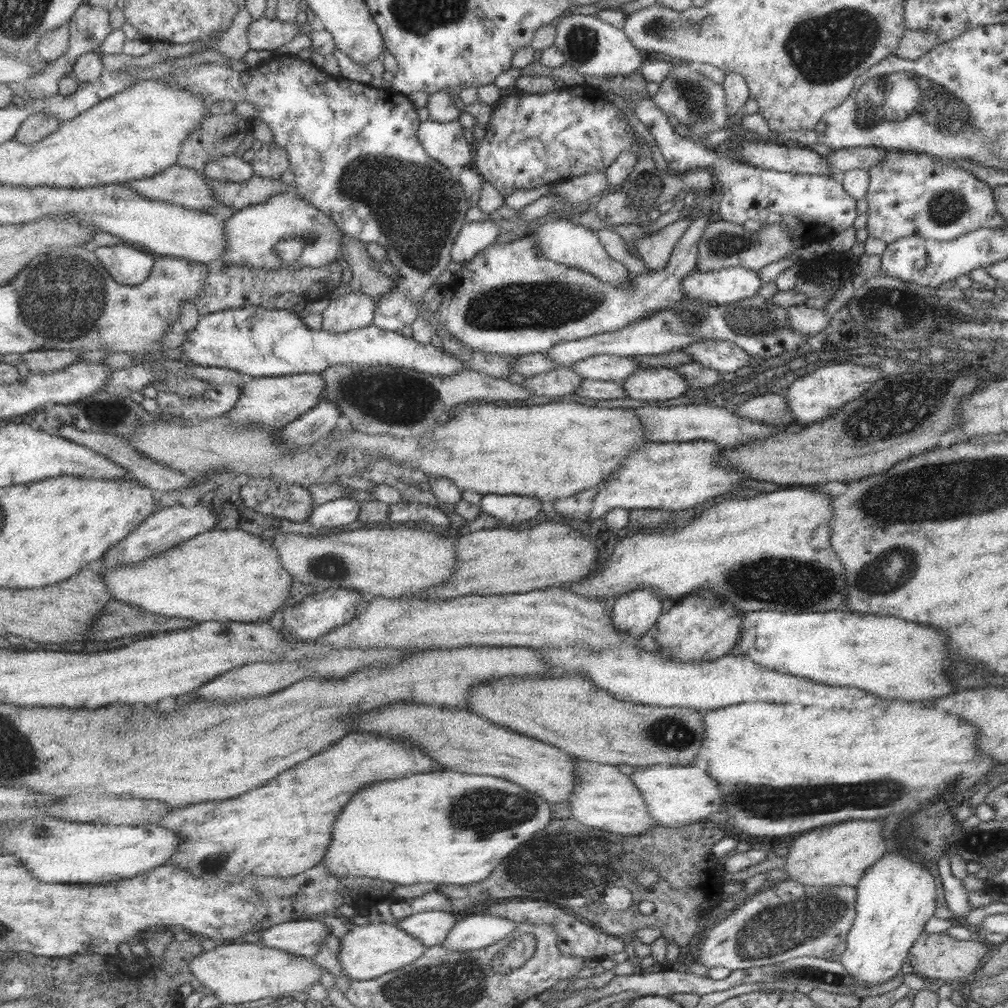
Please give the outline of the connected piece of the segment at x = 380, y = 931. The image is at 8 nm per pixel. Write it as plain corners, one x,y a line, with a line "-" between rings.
375,922
367,926
350,926
348,933
341,939
339,960
345,968
345,974
352,980
374,980
396,972
407,964
420,959
427,948
416,937
393,925
392,922

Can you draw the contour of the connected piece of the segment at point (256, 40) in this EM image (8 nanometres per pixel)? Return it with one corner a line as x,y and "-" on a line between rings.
271,16
255,19
249,26
249,41
253,50
270,50
275,53
278,48
293,42
301,35
301,24
281,22

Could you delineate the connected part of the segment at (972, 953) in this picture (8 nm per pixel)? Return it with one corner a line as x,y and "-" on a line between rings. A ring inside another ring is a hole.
921,932
919,939
909,948
906,963
911,965
913,972
923,978
934,980
964,980
968,978
988,958
994,947
984,942
978,935
961,941
943,934
927,935

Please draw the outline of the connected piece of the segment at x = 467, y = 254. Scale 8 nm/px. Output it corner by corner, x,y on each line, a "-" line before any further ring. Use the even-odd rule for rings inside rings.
489,219
465,223
452,245
452,261
457,266
471,260
478,252
493,244
498,233
498,225

